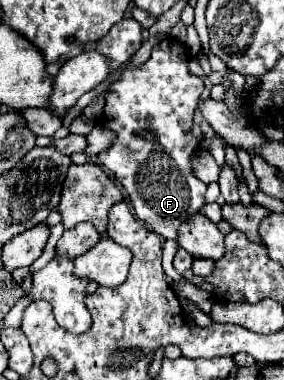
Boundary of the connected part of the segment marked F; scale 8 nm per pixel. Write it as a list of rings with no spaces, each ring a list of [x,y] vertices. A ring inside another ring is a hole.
[[[166,38],[152,48],[152,56],[136,70],[124,70],[118,80],[110,84],[106,96],[106,126],[116,132],[116,142],[98,154],[98,162],[108,168],[116,180],[128,192],[128,198],[136,210],[136,216],[146,224],[148,230],[162,238],[176,238],[178,226],[202,210],[206,184],[198,180],[190,170],[190,160],[198,150],[198,140],[190,134],[192,116],[204,90],[202,78],[188,72],[188,52],[184,44],[174,38]]]

